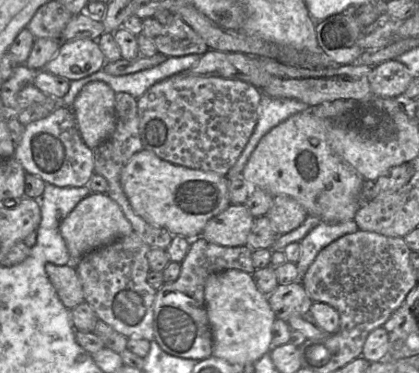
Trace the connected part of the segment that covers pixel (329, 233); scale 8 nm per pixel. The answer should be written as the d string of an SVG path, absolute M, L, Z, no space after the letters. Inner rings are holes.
M349 220L337 224L321 222L314 227L299 243L300 257L296 262L299 277L296 281L301 281L318 253L331 242L340 237L358 231L358 225L354 220Z

